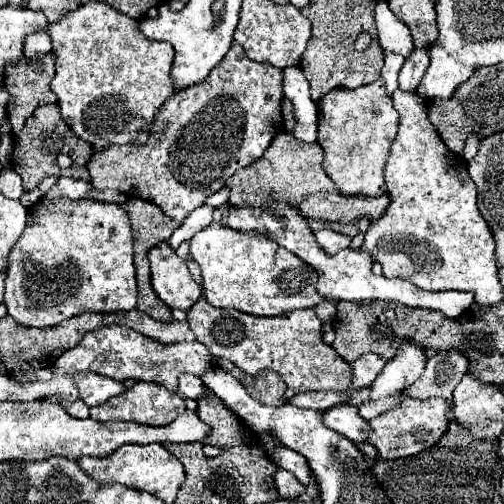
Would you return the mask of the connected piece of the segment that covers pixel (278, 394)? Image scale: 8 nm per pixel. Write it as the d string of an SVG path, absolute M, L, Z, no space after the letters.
M265 371L265 375L259 375L259 377L253 377L253 385L251 387L245 387L247 393L261 401L261 403L267 403L267 405L283 405L283 393L285 393L285 385L283 385L283 379L273 373L273 371Z

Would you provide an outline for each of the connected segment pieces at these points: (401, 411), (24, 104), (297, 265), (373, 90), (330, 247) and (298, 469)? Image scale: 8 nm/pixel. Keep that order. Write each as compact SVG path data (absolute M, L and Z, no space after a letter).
M403 399L399 405L393 409L381 413L379 417L369 421L369 437L367 443L371 443L381 459L401 459L401 457L411 457L417 455L431 445L435 445L443 431L447 431L447 399Z
M47 53L47 57L39 59L39 61L29 61L25 57L21 57L15 65L5 69L5 87L11 93L11 99L7 103L7 119L11 123L11 131L15 131L13 135L17 135L25 121L29 119L29 115L47 103L57 103L57 95L51 91L51 79L55 73L55 61L53 61L53 53Z
M211 223L203 231L199 231L191 239L191 255L201 267L203 275L203 293L207 301L213 307L233 307L249 315L257 317L277 317L283 313L291 313L295 309L305 309L305 307L317 307L323 299L323 295L317 293L317 271L303 263L297 255L289 253L285 247L277 245L271 239L265 239L257 233L241 233L241 231L231 231L229 227L223 227L221 223Z
M377 79L357 89L335 89L319 101L317 143L325 149L323 169L343 195L381 195L385 191L383 167L387 163L391 141L397 135L399 113Z
M329 229L315 231L315 241L319 241L319 247L327 255L335 255L337 251L349 247L349 237L341 235L341 233L335 233L335 231L329 231Z
M277 447L277 449L273 451L273 461L275 461L277 467L291 471L291 473L299 479L299 483L307 485L311 469L307 467L307 461L303 459L303 455L299 455L297 451L291 451L291 449L287 449L287 447Z

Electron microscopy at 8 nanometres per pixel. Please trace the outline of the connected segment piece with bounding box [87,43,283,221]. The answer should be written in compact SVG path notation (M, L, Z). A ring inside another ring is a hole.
M231 43L223 61L207 75L205 81L179 89L167 99L155 119L153 135L145 145L111 145L103 151L95 151L87 165L91 173L91 185L95 189L117 189L127 197L147 199L163 209L171 219L183 221L203 201L223 189L225 181L239 169L257 161L269 147L271 139L283 131L281 99L283 99L283 69L271 63L257 63L245 57L239 43Z

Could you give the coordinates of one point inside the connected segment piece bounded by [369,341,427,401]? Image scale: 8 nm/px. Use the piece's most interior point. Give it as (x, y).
(403, 370)

